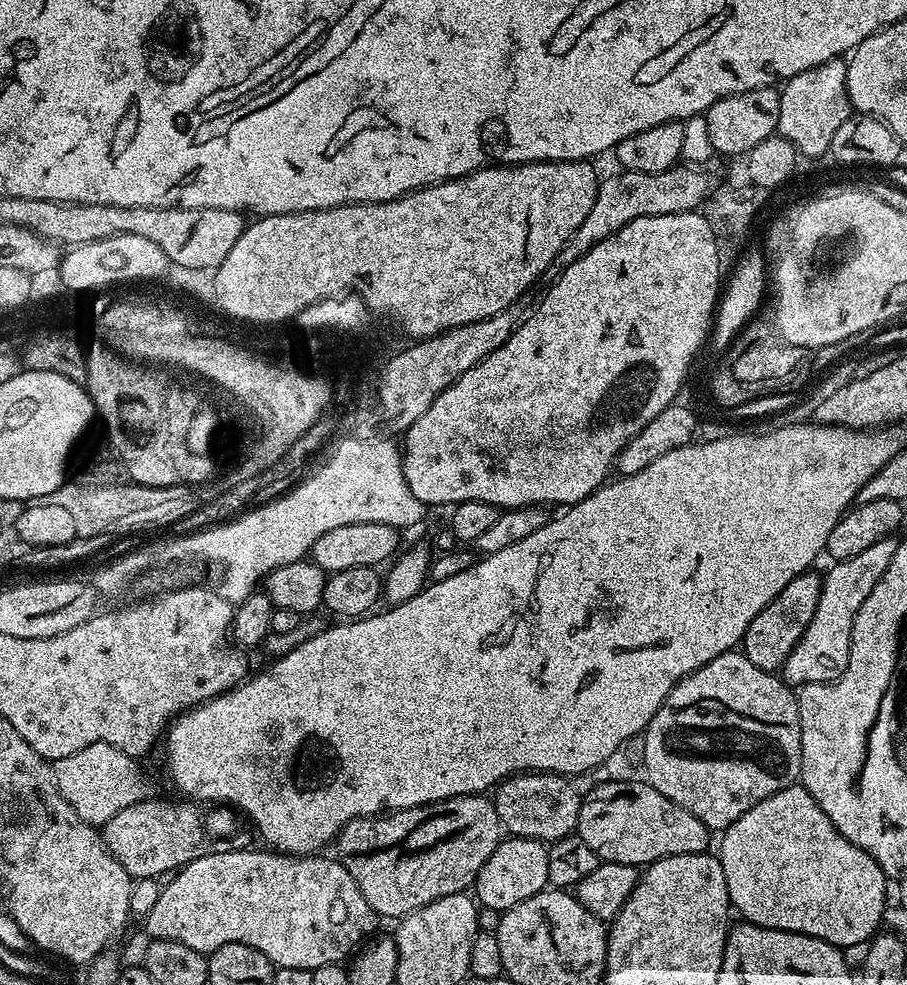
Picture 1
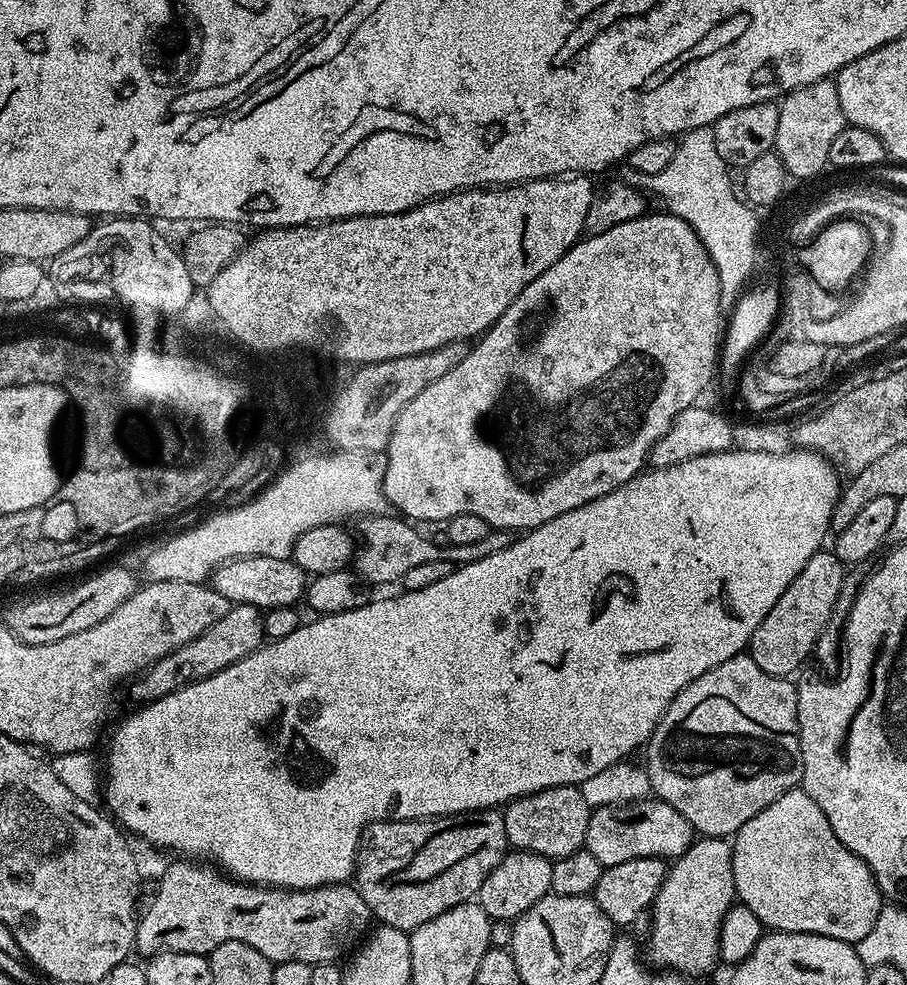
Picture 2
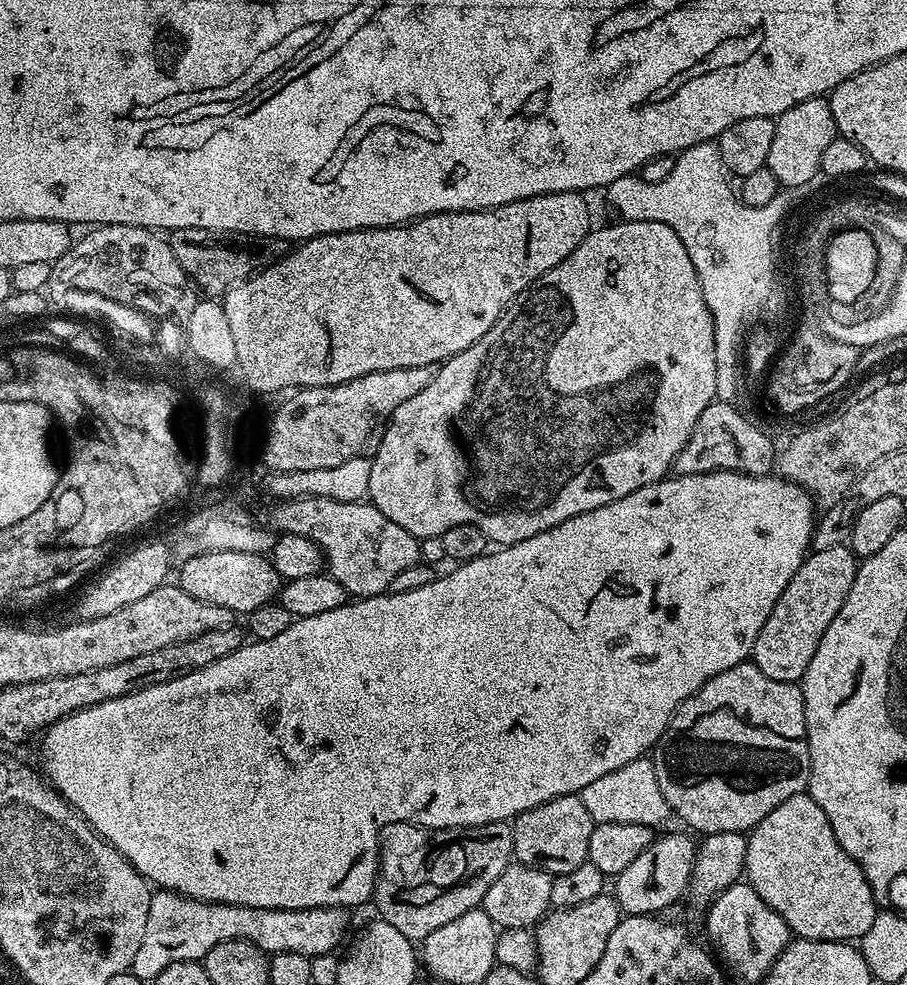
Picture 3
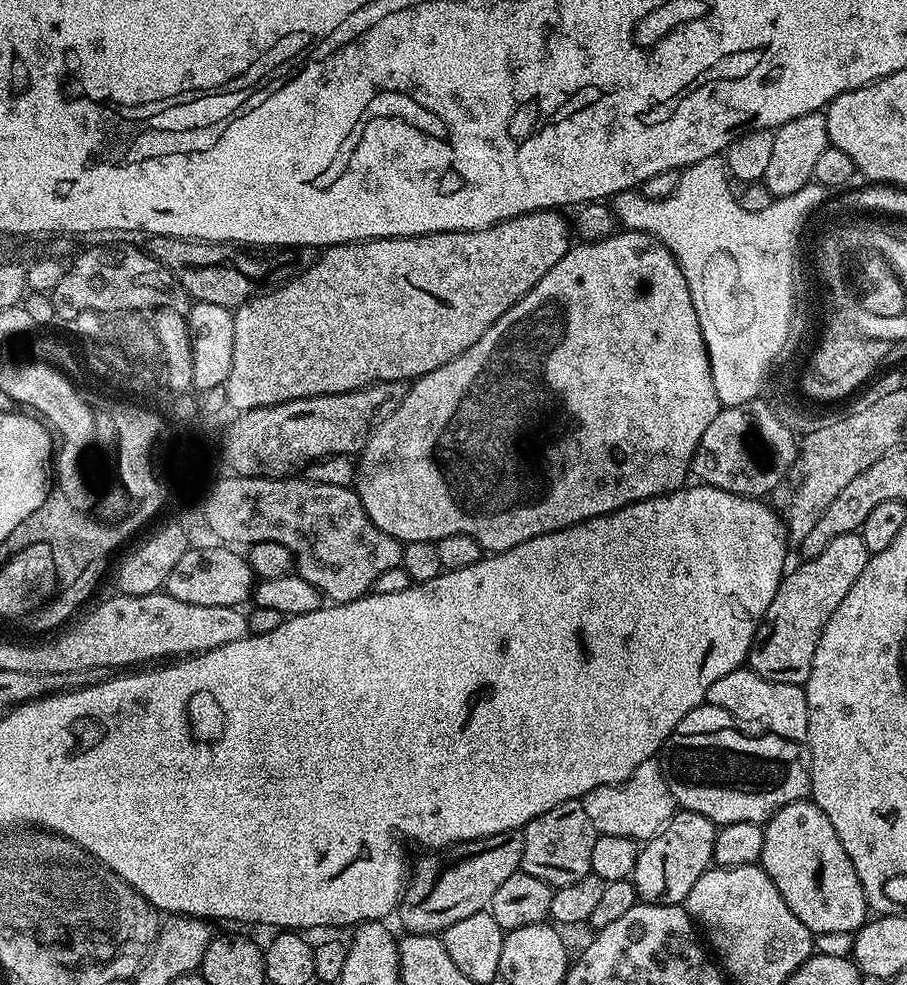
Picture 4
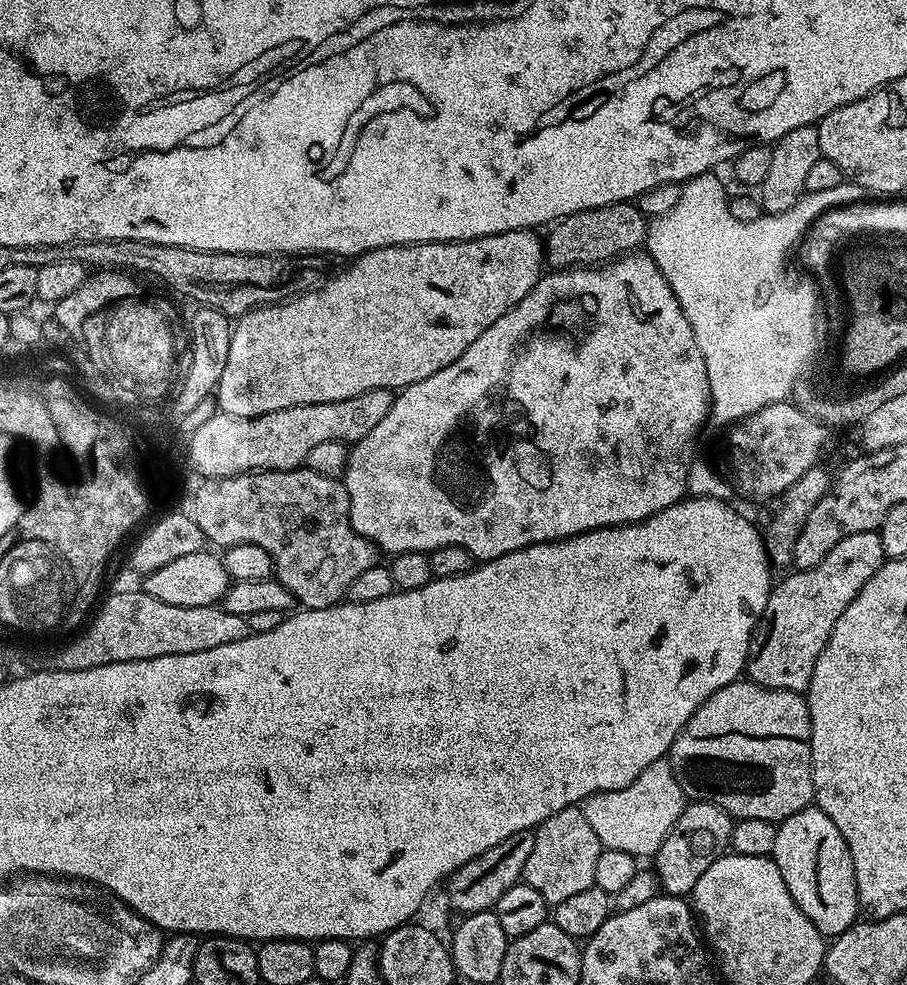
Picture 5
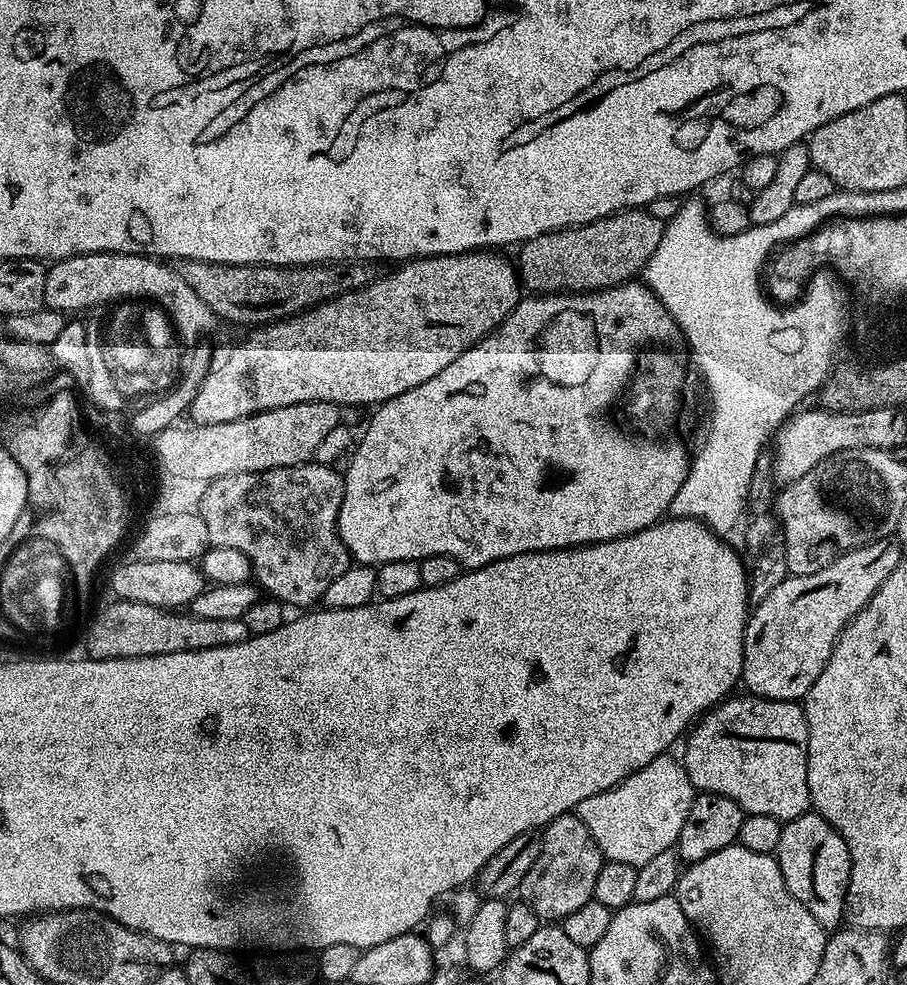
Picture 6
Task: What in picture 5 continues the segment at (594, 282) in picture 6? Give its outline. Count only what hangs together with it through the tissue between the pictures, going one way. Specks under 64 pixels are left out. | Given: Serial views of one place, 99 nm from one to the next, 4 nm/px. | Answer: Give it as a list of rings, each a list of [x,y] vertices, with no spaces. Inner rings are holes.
[[[635,203],[611,204],[594,210],[582,210],[578,214],[570,214],[551,225],[548,240],[544,244],[546,264],[549,269],[559,270],[562,268],[582,268],[585,266],[599,266],[610,260],[626,256],[637,251],[636,248],[645,243],[650,221],[636,209]]]

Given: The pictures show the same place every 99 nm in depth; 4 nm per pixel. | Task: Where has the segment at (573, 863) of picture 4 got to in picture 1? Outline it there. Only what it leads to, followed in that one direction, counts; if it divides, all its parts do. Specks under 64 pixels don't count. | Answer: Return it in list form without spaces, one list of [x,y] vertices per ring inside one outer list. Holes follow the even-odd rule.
[[[518,772],[500,781],[491,797],[492,805],[498,810],[501,829],[508,836],[545,842],[561,840],[575,833],[581,799],[571,779],[554,772]]]

